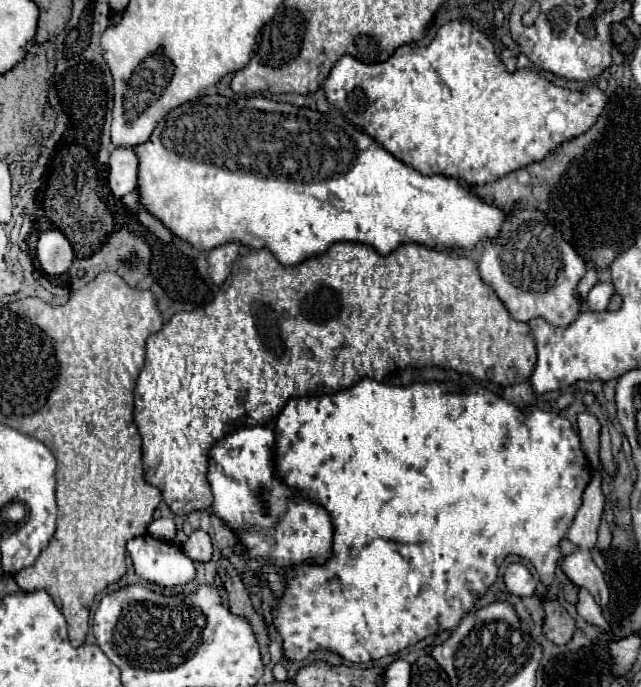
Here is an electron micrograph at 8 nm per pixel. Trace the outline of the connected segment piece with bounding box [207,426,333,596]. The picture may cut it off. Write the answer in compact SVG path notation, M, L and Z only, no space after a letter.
M267 426L241 428L227 434L209 452L207 480L215 496L215 514L239 534L239 540L255 558L263 564L275 564L273 568L265 566L263 576L267 578L271 590L279 596L285 580L277 574L277 568L289 568L305 560L315 560L319 564L325 562L331 556L333 526L327 510L315 502L297 498L281 484L275 470L273 444L275 436Z

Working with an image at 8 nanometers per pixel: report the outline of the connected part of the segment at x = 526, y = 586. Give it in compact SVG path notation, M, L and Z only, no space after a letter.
M515 562L515 564L509 564L507 570L505 570L505 584L507 584L507 590L515 596L533 596L535 594L535 580L531 576L531 572L527 570L527 566Z

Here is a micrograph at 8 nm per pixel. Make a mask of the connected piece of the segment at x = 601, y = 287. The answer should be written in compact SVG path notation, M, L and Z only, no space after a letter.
M603 282L603 284L595 284L589 294L585 298L587 306L593 310L593 312L603 312L607 309L607 304L609 304L609 298L613 296L615 288L611 282Z

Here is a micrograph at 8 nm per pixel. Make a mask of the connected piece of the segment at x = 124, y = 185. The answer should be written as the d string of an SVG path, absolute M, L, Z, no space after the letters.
M115 148L109 156L109 188L115 198L123 198L125 194L137 188L137 166L139 160L133 148Z

